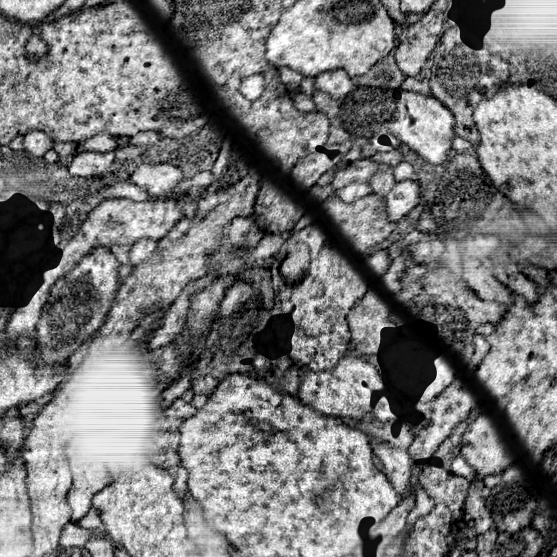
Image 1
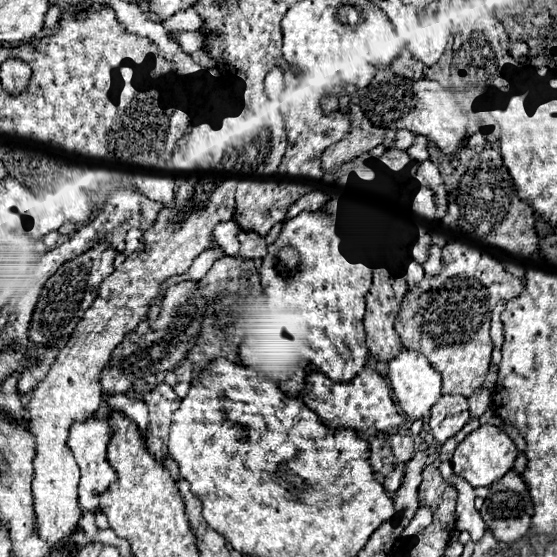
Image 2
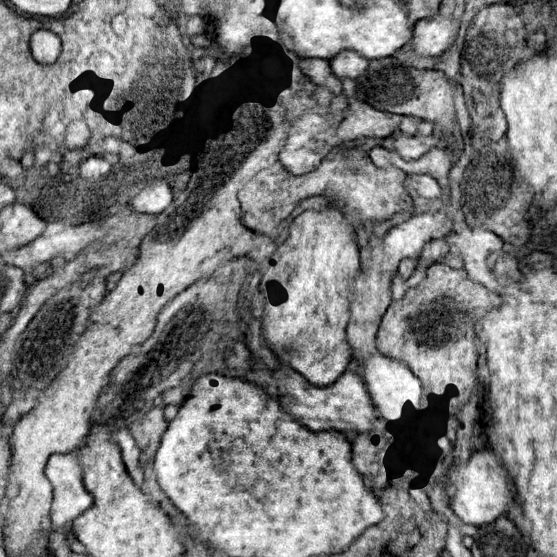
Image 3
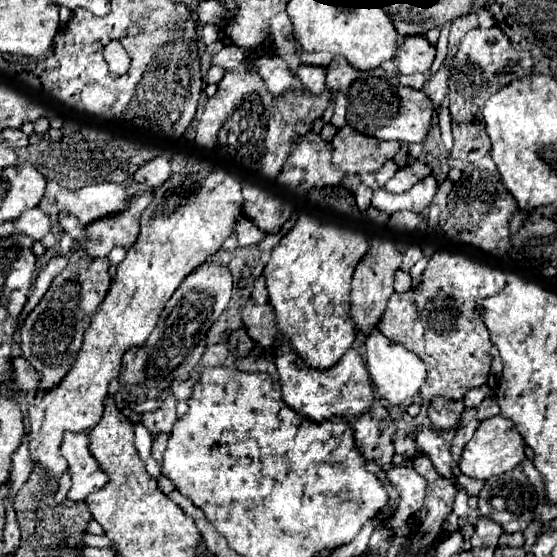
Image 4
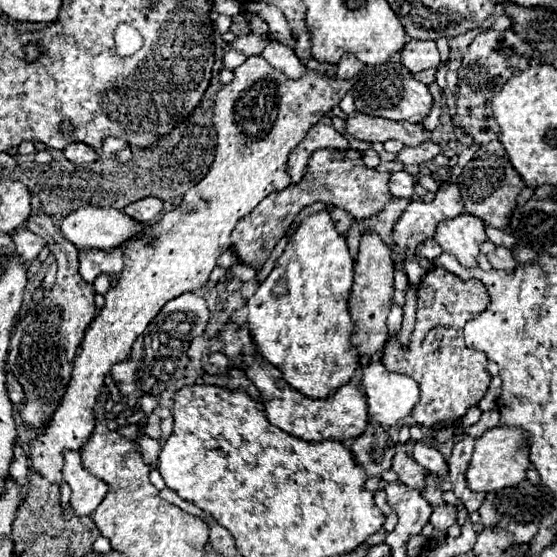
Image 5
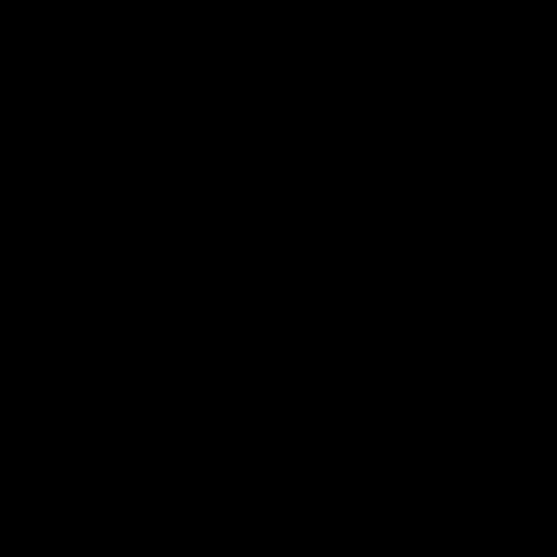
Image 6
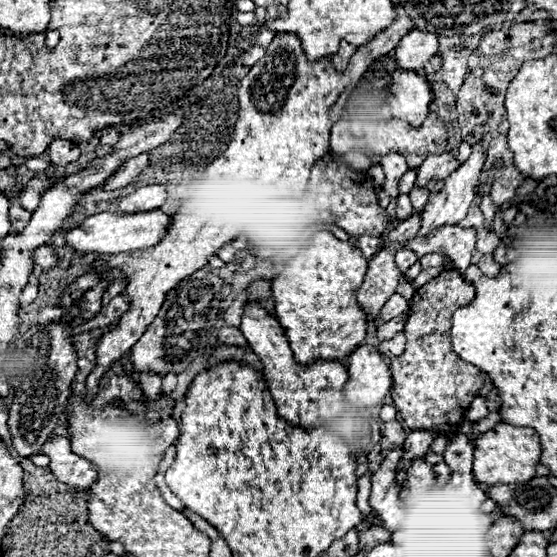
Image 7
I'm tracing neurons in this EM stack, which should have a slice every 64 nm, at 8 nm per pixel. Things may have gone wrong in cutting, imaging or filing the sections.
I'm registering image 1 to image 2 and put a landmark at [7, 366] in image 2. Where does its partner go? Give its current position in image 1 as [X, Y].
[13, 393]

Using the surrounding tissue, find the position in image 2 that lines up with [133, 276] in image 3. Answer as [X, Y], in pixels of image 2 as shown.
[136, 259]

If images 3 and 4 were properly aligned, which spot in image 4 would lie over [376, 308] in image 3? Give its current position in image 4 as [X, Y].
[381, 293]

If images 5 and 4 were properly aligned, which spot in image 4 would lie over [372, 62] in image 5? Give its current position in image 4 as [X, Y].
[362, 65]

